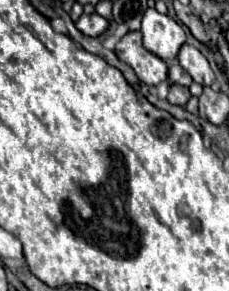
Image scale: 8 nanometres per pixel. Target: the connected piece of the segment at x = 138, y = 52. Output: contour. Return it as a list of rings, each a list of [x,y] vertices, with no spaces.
[[[128,32],[118,44],[116,44],[116,56],[126,62],[128,66],[132,66],[132,70],[136,72],[136,76],[150,86],[160,84],[162,80],[166,80],[166,62],[160,60],[158,56],[154,56],[152,52],[148,52],[142,46],[142,34],[140,32]]]

